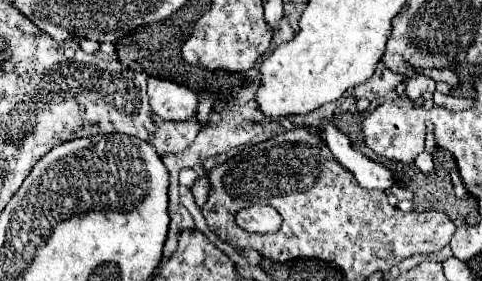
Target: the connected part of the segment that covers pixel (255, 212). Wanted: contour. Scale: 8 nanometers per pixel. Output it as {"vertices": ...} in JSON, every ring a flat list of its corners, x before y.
{"vertices":[[253,205,247,209,241,209,237,213,237,223,247,229,247,231,255,231,255,233,267,233,277,229,277,225,281,223,279,213,269,207,269,205]]}

